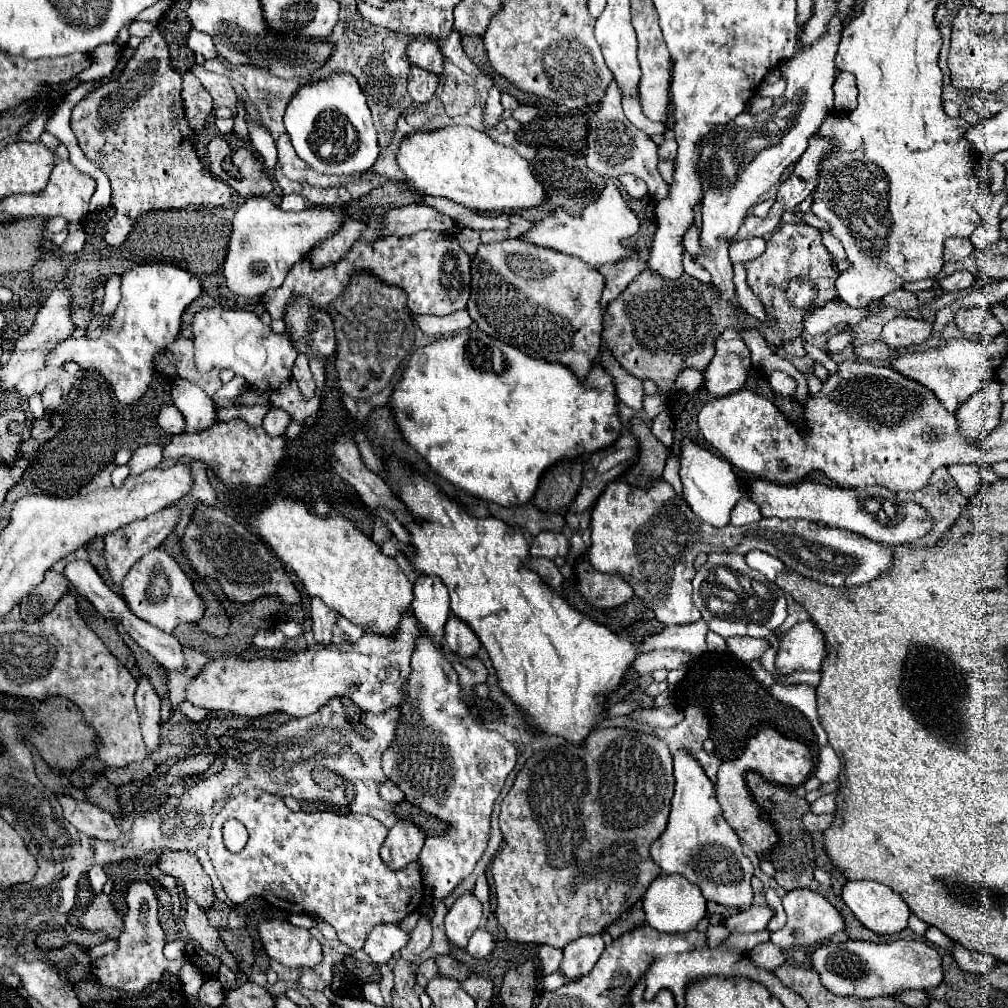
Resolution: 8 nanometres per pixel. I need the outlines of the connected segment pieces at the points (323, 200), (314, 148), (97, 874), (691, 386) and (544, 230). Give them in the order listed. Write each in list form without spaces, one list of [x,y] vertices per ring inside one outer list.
[[[303,186],[303,198],[315,206],[335,206],[335,204],[345,204],[351,200],[351,194],[343,188],[329,188],[329,190],[321,190],[315,186]]]
[[[333,74],[297,90],[295,98],[287,104],[285,128],[299,158],[321,174],[363,174],[371,170],[379,156],[377,132],[369,106],[361,88],[349,74]]]
[[[93,866],[93,870],[89,872],[89,882],[91,882],[91,888],[95,894],[101,894],[103,892],[103,886],[107,882],[107,874],[101,866]]]
[[[683,370],[679,374],[675,386],[681,392],[693,392],[693,390],[697,390],[701,386],[701,382],[703,382],[703,374],[699,370]]]
[[[609,184],[601,192],[601,196],[583,210],[583,214],[579,218],[569,216],[567,212],[557,208],[557,212],[553,216],[547,216],[545,220],[531,226],[527,232],[519,234],[519,240],[531,242],[535,246],[551,248],[551,250],[557,250],[557,252],[563,252],[569,256],[577,256],[577,258],[585,260],[587,264],[591,264],[593,268],[599,268],[601,264],[621,260],[621,258],[625,258],[625,254],[633,252],[633,250],[625,248],[621,242],[631,238],[638,232],[639,227],[639,220],[629,204],[623,200],[617,186]]]

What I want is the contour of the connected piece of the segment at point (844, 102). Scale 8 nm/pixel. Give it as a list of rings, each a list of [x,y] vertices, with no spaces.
[[[841,72],[835,80],[835,110],[837,112],[851,112],[857,108],[857,86],[855,78],[849,72]]]

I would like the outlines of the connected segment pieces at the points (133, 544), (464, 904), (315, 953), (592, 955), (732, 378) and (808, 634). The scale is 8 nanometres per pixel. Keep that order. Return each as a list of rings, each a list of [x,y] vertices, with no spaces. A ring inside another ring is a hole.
[[[165,508],[157,514],[151,514],[149,518],[143,518],[139,522],[133,522],[133,526],[125,526],[113,534],[109,534],[103,542],[105,542],[105,560],[107,560],[107,566],[109,566],[109,574],[113,578],[113,582],[119,586],[125,578],[125,574],[129,572],[129,568],[143,556],[147,554],[149,550],[157,548],[171,532],[173,528],[179,524],[179,518],[181,518],[181,512],[177,508]]]
[[[471,892],[463,894],[445,916],[445,930],[455,948],[465,948],[471,934],[479,928],[481,904],[473,898]]]
[[[261,920],[259,934],[265,952],[287,968],[315,968],[323,958],[321,944],[305,928],[283,920]]]
[[[581,936],[579,940],[573,940],[569,946],[563,948],[563,960],[559,972],[569,982],[579,980],[595,966],[603,950],[605,950],[603,936]]]
[[[725,328],[715,342],[715,356],[705,370],[705,390],[713,396],[727,396],[743,388],[751,370],[751,352],[739,328]]]
[[[809,620],[803,624],[795,624],[787,634],[781,636],[775,666],[781,676],[795,670],[821,670],[825,656],[825,636]]]

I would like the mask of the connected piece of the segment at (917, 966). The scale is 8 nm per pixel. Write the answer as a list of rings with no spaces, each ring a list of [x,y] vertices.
[[[895,940],[889,944],[875,942],[827,942],[813,950],[813,968],[821,974],[827,990],[841,996],[855,994],[857,998],[877,998],[877,996],[897,996],[905,990],[935,988],[943,982],[941,956],[935,948],[915,942],[915,940]]]

